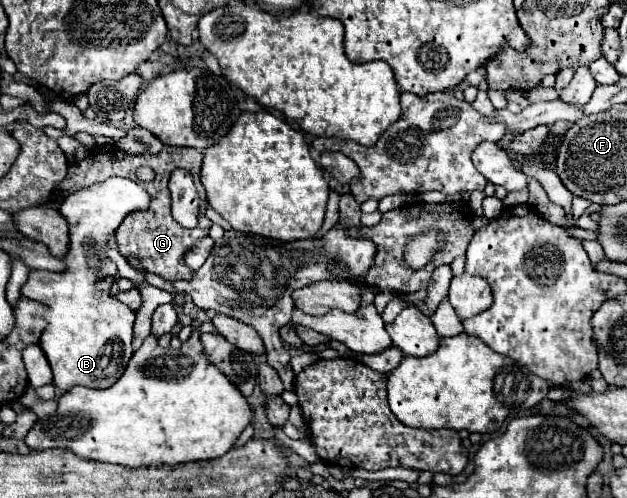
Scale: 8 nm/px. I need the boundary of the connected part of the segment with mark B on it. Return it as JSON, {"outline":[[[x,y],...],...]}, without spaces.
{"outline":[[[112,176],[66,196],[60,206],[60,214],[70,226],[70,252],[64,258],[68,270],[32,270],[28,282],[22,286],[22,294],[26,298],[34,298],[50,308],[48,326],[42,332],[40,348],[50,362],[54,386],[62,392],[68,392],[74,386],[108,388],[124,374],[128,366],[136,316],[126,304],[110,296],[108,290],[98,290],[94,282],[118,272],[116,264],[106,260],[106,238],[116,232],[128,212],[148,210],[148,206],[150,194],[142,188],[142,184],[120,176]]]}

